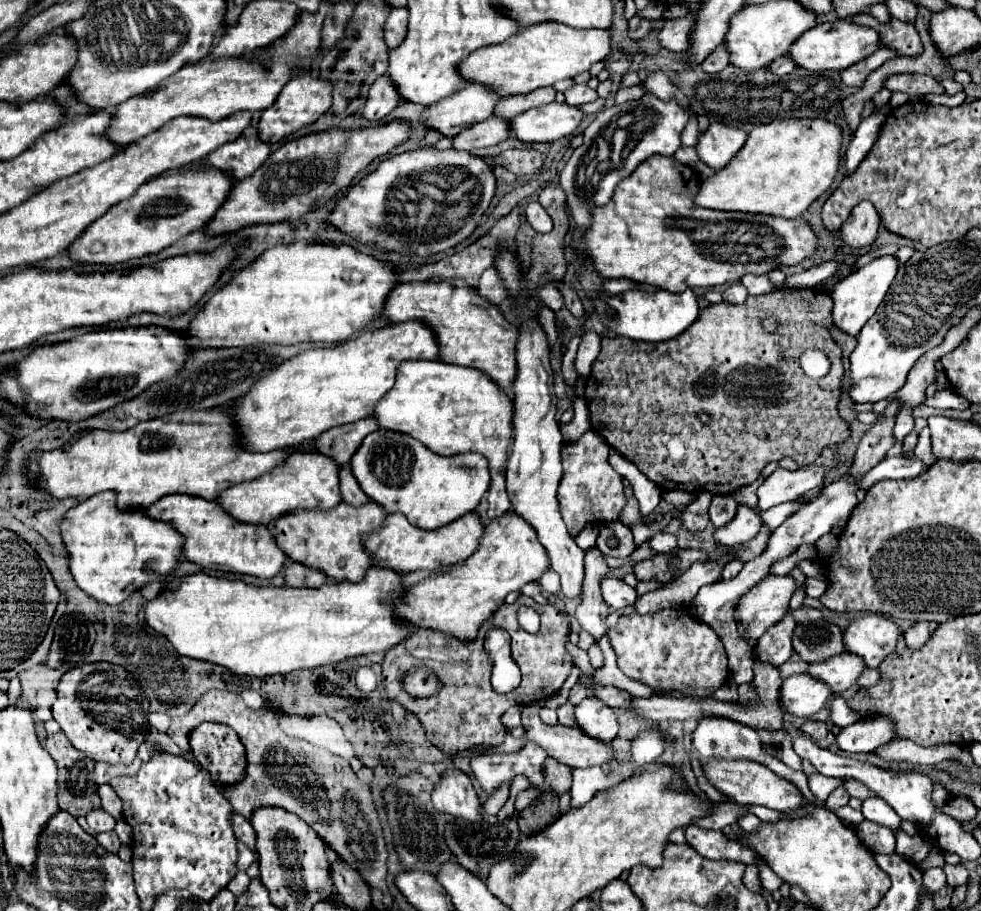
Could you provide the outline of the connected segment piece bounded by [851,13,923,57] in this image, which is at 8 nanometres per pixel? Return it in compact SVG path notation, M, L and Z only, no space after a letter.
M859 13L851 17L853 23L857 25L867 25L879 33L881 45L887 49L893 49L897 55L903 57L915 57L923 51L919 33L915 31L913 23L903 23L897 19L891 19L889 23L879 23L873 15L869 13Z

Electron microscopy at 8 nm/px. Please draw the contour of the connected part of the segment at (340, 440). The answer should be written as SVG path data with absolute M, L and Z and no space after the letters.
M367 417L357 423L347 423L331 431L325 431L323 435L319 435L319 439L315 439L313 445L315 445L315 451L319 451L321 455L335 459L335 463L339 465L345 465L349 463L349 459L365 439L365 435L369 435L375 429L377 429L375 419Z

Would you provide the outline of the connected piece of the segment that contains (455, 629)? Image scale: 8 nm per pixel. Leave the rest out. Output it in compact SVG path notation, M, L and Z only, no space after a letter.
M509 513L509 515L503 515L501 519L493 519L485 527L479 539L479 547L469 559L449 567L447 573L439 573L435 577L421 579L405 587L401 599L393 601L393 615L397 615L401 621L405 621L405 625L411 625L413 629L443 631L445 635L451 635L461 643L475 641L479 627L497 611L499 605L503 605L505 595L511 591L519 591L523 585L531 581L539 581L547 569L549 569L549 557L543 545L539 543L535 529L529 523L523 523L523 519L517 513Z

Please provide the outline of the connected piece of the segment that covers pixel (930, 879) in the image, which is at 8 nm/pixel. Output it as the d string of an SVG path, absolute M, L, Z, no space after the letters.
M933 867L933 869L927 869L923 873L923 885L929 893L937 893L939 889L943 889L947 885L945 881L945 873L941 867Z

